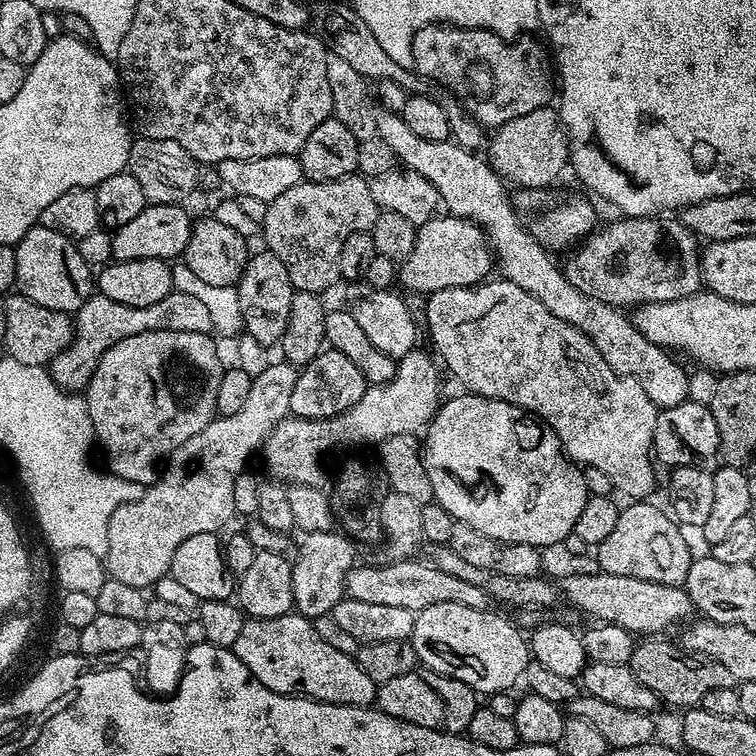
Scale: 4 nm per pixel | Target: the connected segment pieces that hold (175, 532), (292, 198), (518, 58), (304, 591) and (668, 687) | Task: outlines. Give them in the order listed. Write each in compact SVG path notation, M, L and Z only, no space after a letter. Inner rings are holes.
M287 362L279 363L269 363L268 368L262 370L262 374L253 376L250 394L238 414L217 415L205 428L198 430L194 438L182 442L182 446L178 446L178 450L168 457L160 479L144 491L142 498L114 510L108 527L106 557L106 571L111 579L145 590L151 589L162 577L171 573L174 550L178 550L178 546L182 546L186 538L194 538L194 534L207 532L219 533L220 527L231 516L237 515L234 506L234 482L249 467L248 459L255 452L257 455L261 451L270 430L274 430L278 422L282 422L290 414L290 394L294 394L294 382L298 372Z
M360 174L343 176L341 180L331 180L330 182L302 182L298 186L290 186L290 190L286 190L286 194L278 194L278 198L267 201L268 209L262 223L262 239L264 238L267 251L272 252L282 262L282 266L286 266L286 274L290 274L290 282L293 289L297 292L315 292L324 294L327 288L332 288L336 283L341 283L340 267L338 266L338 258L342 254L342 242L346 242L346 238L350 238L350 234L355 232L371 232L374 222L381 214L381 209L376 207L376 199L372 193L371 183Z
M428 24L416 32L416 41L412 43L412 53L416 59L414 68L425 80L433 85L441 84L444 90L459 98L467 110L485 129L495 130L501 124L530 110L538 110L549 103L554 96L554 64L550 52L536 38L517 38L511 42L487 32L481 28L457 28L455 24Z
M336 530L305 532L299 538L300 549L292 560L295 611L309 618L327 616L334 610L336 603L345 599L344 579L348 576L348 571L354 567L353 541Z
M644 638L637 643L628 667L632 669L634 678L646 690L655 694L657 701L673 704L679 710L695 708L710 690L718 690L729 683L730 677L723 668L712 660L706 660L699 654L683 654L676 656L677 645L667 644L664 638Z

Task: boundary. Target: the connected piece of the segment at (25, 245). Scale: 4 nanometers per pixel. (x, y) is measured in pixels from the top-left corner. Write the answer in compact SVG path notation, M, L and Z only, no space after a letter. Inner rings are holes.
M37 226L31 228L14 247L18 258L16 288L19 295L30 298L30 302L38 302L38 306L46 306L46 310L75 314L93 296L93 269L82 262L82 254L69 237Z

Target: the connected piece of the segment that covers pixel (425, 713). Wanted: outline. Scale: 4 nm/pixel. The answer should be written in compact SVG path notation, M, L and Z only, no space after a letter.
M417 670L407 672L402 678L392 678L376 690L375 707L414 726L426 726L438 732L467 733L470 718L478 707L478 694L470 686L437 672Z

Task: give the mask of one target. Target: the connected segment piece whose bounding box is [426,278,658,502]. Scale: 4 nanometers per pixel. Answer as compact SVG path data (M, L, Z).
M503 278L489 279L487 282L481 283L479 287L451 288L432 293L427 297L426 318L428 319L426 331L428 331L429 338L432 339L433 346L436 347L435 355L441 361L444 359L448 363L449 370L456 375L457 382L464 387L461 389L467 390L473 396L485 396L491 400L501 400L512 404L525 413L539 418L554 430L554 434L560 439L560 444L564 447L564 454L569 460L580 466L602 470L602 474L606 474L606 478L610 478L613 489L617 493L620 491L624 496L632 496L628 498L633 501L644 502L651 497L648 495L656 488L656 472L652 469L652 464L654 465L652 439L658 411L656 403L650 398L646 398L646 390L642 390L642 386L638 386L638 382L634 382L634 378L619 376L617 372L610 370L610 366L606 366L602 354L598 354L598 350L594 350L590 338L586 338L586 334L582 334L574 326L570 326L570 322L562 322L562 318L554 318L554 314L550 314L550 310L546 310L546 306L542 306L542 302L538 302L538 298L534 298L534 294L526 294L526 290L522 290L522 286L514 286L514 282Z

